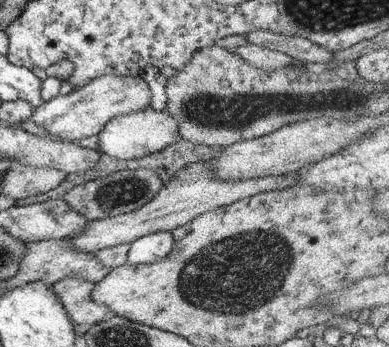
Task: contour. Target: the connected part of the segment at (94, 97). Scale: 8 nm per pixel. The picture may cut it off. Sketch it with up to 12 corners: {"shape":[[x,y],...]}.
{"shape":[[103,75],[33,111],[30,120],[72,141],[146,109],[140,75]]}

